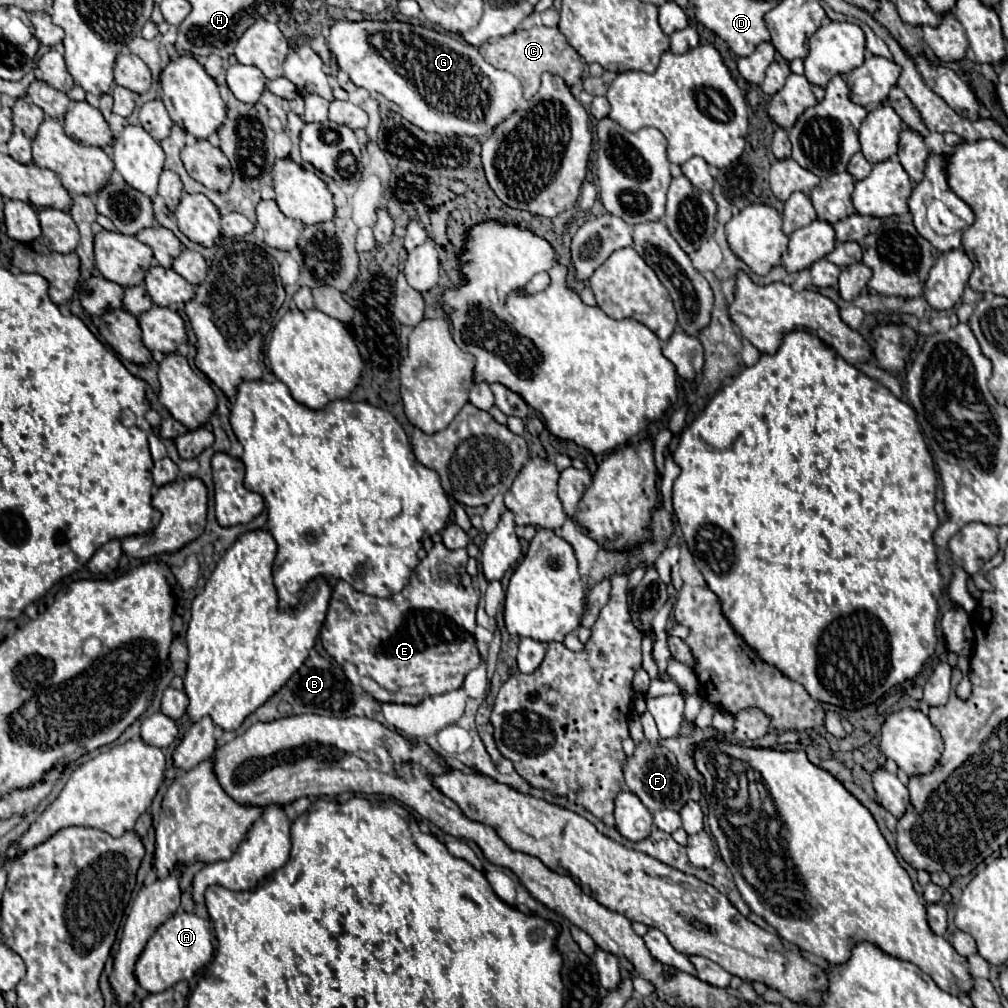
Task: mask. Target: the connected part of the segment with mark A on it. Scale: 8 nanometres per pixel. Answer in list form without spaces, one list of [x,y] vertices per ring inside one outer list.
[[[176,913],[166,923],[162,923],[150,937],[146,949],[136,961],[134,973],[140,987],[144,987],[148,993],[160,993],[176,985],[178,981],[192,979],[196,971],[200,971],[204,965],[210,963],[212,953],[214,947],[210,937],[210,921],[194,913]]]

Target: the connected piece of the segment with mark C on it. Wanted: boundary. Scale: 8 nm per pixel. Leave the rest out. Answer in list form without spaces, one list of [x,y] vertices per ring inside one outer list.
[[[536,25],[532,29],[516,31],[512,35],[500,37],[498,41],[494,41],[486,47],[484,59],[498,69],[506,69],[506,71],[514,73],[524,85],[526,99],[532,99],[538,93],[540,75],[546,71],[562,77],[564,83],[568,83],[568,87],[576,85],[582,79],[582,71],[584,71],[584,63],[582,63],[580,55],[576,51],[572,51],[572,47],[568,47],[568,43],[564,43],[564,35],[560,35],[560,29],[544,27],[544,25]]]

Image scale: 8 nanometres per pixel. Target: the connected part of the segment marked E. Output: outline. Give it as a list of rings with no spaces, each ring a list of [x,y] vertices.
[[[436,543],[414,569],[410,583],[386,599],[364,595],[346,581],[336,583],[320,639],[354,685],[362,685],[376,701],[404,705],[462,685],[468,671],[480,665],[474,641],[478,593],[460,585],[466,561],[466,549],[448,551]]]

